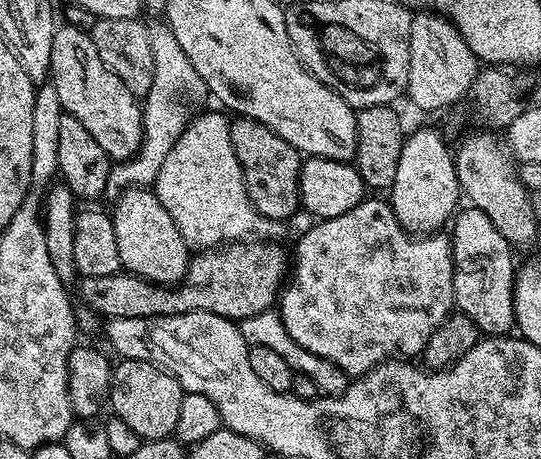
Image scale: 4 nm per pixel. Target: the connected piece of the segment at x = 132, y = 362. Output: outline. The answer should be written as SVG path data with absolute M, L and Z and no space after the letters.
M120 358L111 368L111 397L109 407L114 418L125 421L141 441L166 439L174 436L177 413L181 413L184 389L170 371L146 358Z

